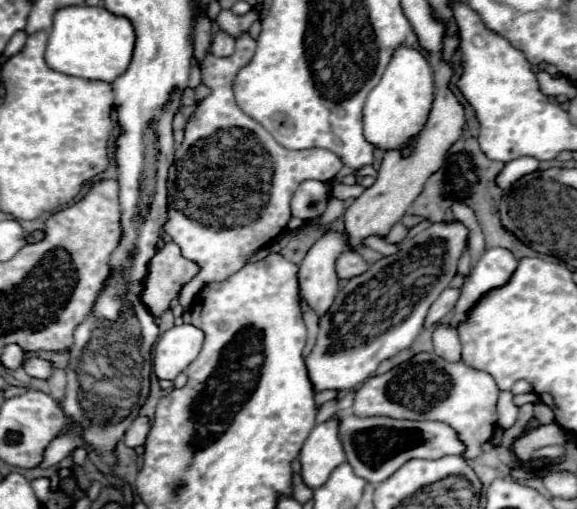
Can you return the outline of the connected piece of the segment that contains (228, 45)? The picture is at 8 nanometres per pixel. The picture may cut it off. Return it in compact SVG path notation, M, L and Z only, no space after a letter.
M218 32L216 36L214 36L214 40L212 40L212 48L210 48L210 52L214 54L214 56L232 56L235 49L235 40L226 36L224 32Z

